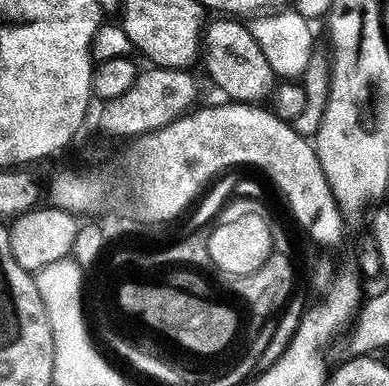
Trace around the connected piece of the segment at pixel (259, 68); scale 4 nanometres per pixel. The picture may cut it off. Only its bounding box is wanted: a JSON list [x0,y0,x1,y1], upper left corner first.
[203,18,278,104]

